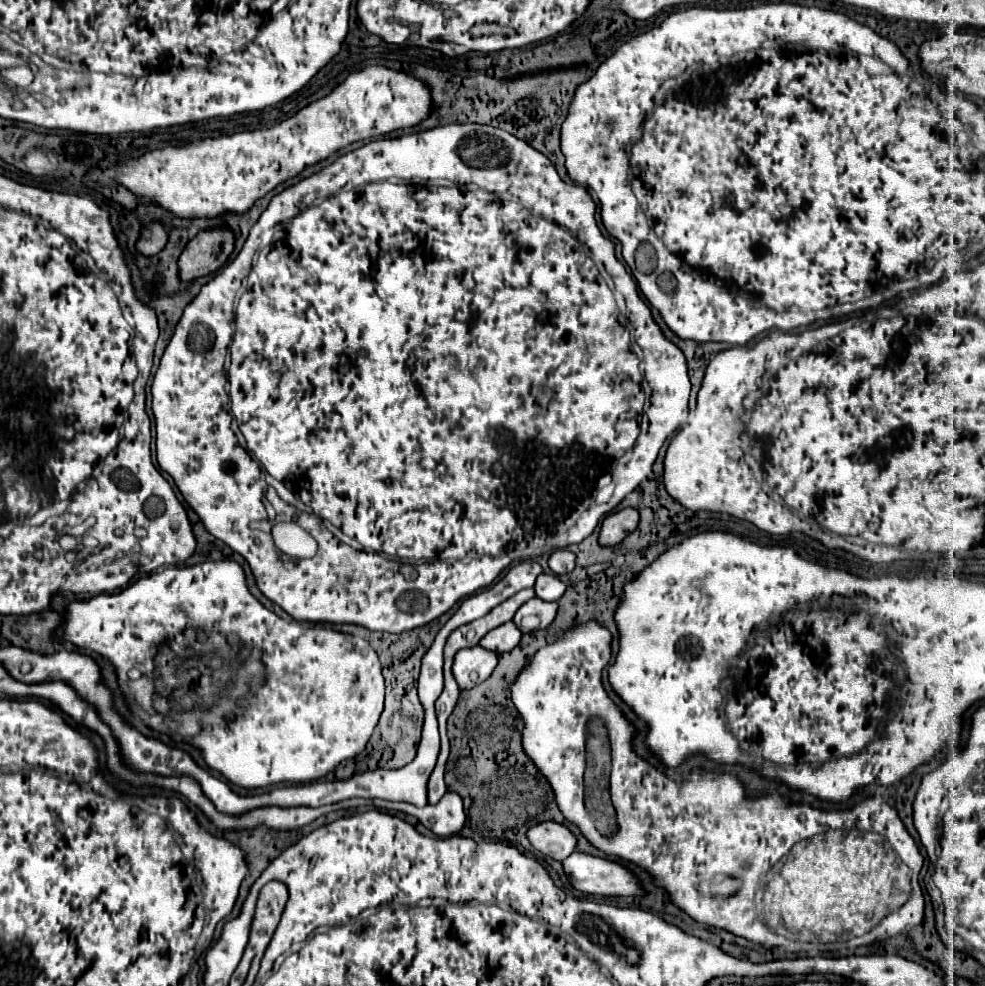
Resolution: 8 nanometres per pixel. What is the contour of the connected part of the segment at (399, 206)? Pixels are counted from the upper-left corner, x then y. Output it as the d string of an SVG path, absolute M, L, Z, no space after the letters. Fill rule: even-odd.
M453 123L453 125L445 125L445 127L435 127L435 129L429 129L429 131L421 131L421 133L405 133L405 135L401 135L401 137L395 137L395 139L379 139L379 141L373 141L373 143L367 143L367 145L363 145L363 147L361 147L361 149L357 149L357 151L351 151L351 153L347 153L347 155L343 155L343 157L339 157L339 159L337 159L337 161L335 161L335 163L331 163L331 165L327 165L327 167L323 167L323 169L321 169L321 171L319 171L319 173L315 173L315 175L311 175L311 177L305 177L305 179L303 179L303 187L301 187L301 181L299 181L299 183L297 183L297 185L299 185L299 187L297 187L297 189L299 189L299 201L311 201L311 203L317 203L317 205L299 205L299 207L307 207L307 209L306 209L306 210L304 210L304 211L302 211L302 212L301 212L301 213L299 213L299 214L298 214L298 215L297 215L297 216L295 216L295 185L291 185L291 187L287 187L287 189L285 189L285 191L281 191L281 193L279 193L279 195L275 195L275 197L273 197L273 199L271 199L271 203L269 203L269 205L268 205L268 207L267 207L267 209L265 209L265 211L263 211L263 213L262 213L262 214L261 214L261 216L260 216L260 218L259 218L259 220L258 220L258 221L257 221L257 223L256 223L256 224L255 224L255 225L253 225L253 229L251 229L251 233L249 233L249 237L247 237L247 241L245 241L245 245L243 245L243 249L241 249L241 251L239 251L239 255L237 255L237 257L235 257L235 259L233 259L233 263L229 263L229 265L227 265L227 267L225 267L225 269L223 269L223 271L221 271L221 273L219 273L219 275L215 275L215 277L213 277L213 279L211 279L211 281L209 281L209 283L207 283L207 285L203 285L203 289L201 289L201 293L199 293L199 295L197 295L197 297L195 297L195 299L193 299L193 301L191 301L191 305L187 305L187 307L185 307L185 311L183 311L183 317L181 317L181 321L179 321L179 323L177 323L177 329L175 329L175 333L173 333L173 337L171 337L171 341L169 341L169 345L167 345L167 349L165 349L165 353L163 353L163 357L161 357L161 365L159 365L159 369L157 369L157 373L155 373L155 379L153 379L153 385L151 385L151 395L153 395L153 417L155 417L155 431L157 431L157 463L159 463L159 467L161 467L161 469L163 469L163 471L167 471L167 473L169 473L169 475L171 475L171 477L173 477L173 481L175 481L175 485L177 485L177 487L179 487L179 491L181 491L181 495L183 495L183 497L185 497L185 501L187 501L187 503L189 503L189 507L191 507L191 509L193 509L193 511L195 511L195 513L197 513L197 515L199 515L199 519L201 519L201 521L203 521L203 525L205 525L205 529L207 529L207 531L209 531L209 533L211 533L211 535L213 535L213 537L217 537L217 539L221 539L221 541L223 541L223 543L227 543L227 545L229 545L229 547L231 547L231 549L233 549L233 551L237 551L237 553L239 553L239 555L243 555L243 557L245 557L245 561L247 561L247 563L248 563L248 564L249 564L249 567L250 567L250 569L251 569L251 573L253 573L253 577L255 577L255 583L257 583L257 587L259 587L259 591L261 591L261 593L263 593L263 595L265 595L265 597L267 597L267 599L271 599L271 601L275 601L275 603L277 603L277 605L281 605L281 607L283 607L283 609L285 609L285 611L287 611L287 613L289 613L289 615L291 615L291 617L293 617L293 619L297 619L297 621L311 621L311 623L317 623L317 621L331 621L331 623L357 623L357 625L363 625L363 627L367 627L367 629L371 629L371 631L387 631L387 633L403 633L403 631L409 631L409 629L415 629L415 627L421 627L421 625L427 625L427 623L431 623L431 621L433 621L433 619L437 619L437 617L441 617L441 615L443 615L443 613L445 613L445 611L449 611L449 609L451 609L451 607L453 607L453 605L455 605L455 603L457 603L457 601L459 601L459 599L461 599L461 597L467 597L467 595L471 595L471 593L475 593L475 591L479 591L479 589L483 589L483 587L487 587L487 585L491 585L491 583L493 583L493 581L495 581L495 579L497 579L497 577L499 577L499 573L501 573L501 571L503 571L503 569L505 569L505 567L509 567L509 565L512 565L512 564L513 564L513 563L514 563L514 562L518 562L518 561L522 561L522 560L530 560L530 559L533 559L533 557L539 557L539 555L543 555L543 553L551 553L551 551L553 551L553 549L559 549L559 548L566 548L566 547L567 547L567 546L569 546L569 545L573 545L573 544L577 544L577 543L580 543L580 542L581 542L581 541L583 541L583 540L584 540L584 539L585 539L585 538L586 538L586 537L588 537L588 536L589 536L589 535L590 535L590 534L592 534L592 533L593 533L593 530L594 530L594 529L595 529L595 528L596 528L596 526L597 526L597 525L598 525L598 523L599 523L599 521L600 521L600 519L601 519L601 518L602 518L602 517L604 517L604 516L605 516L605 515L607 515L607 514L609 514L609 513L610 513L610 512L611 512L611 511L613 511L613 509L615 509L615 507L617 507L617 505L619 505L619 503L621 503L621 501L623 501L623 499L625 499L625 495L629 495L629 493L631 493L631 491L633 491L633 489L635 489L635 487L637 487L637 485L639 485L639 481L641 481L641 479L643 479L643 477L645 477L645 475L647 475L647 473L649 473L649 471L651 471L651 465L653 465L653 463L655 463L655 459L657 459L657 453L659 453L659 449L661 449L661 445L663 445L663 441L665 441L665 439L667 439L667 435L671 435L671 433L675 433L675 431L677 431L677 429L679 429L679 427L681 427L681 425L683 425L683 423L685 423L685 419L687 419L687 417L689 417L689 409L687 409L687 403L689 403L689 391L691 391L691 381L689 381L689 373L687 373L687 361L685 361L685 355L683 355L683 351L681 351L681 349L679 349L679 347L677 347L677 345L675 345L675 343L671 343L671 341L669 341L669 339L667 339L667 337L665 337L665 335L663 335L663 331L661 331L661 327L659 327L659 325L657 325L657 323L655 323L655 319L653 319L653 315L651 315L651 309L649 309L649 307L647 307L647 305L645 305L645 303L643 303L643 301L641 301L641 297L639 297L639 293L637 293L637 285L635 285L635 281L633 281L633 279L631 279L631 275L629 275L629 273L627 273L627 271L625 271L625 267L623 267L623 265L621 265L621 263L619 263L619 259L617 259L617 257L615 257L615 245L613 245L613 241L611 241L611 239L607 239L607 237L605 237L605 235L603 235L603 233L601 233L601 229L599 229L599 227L597 227L597 221L595 221L595 203L593 203L593 199L591 199L591 195L589 195L589 193L587 193L587 189L585 189L585 187L579 187L579 185L573 185L573 183L565 183L565 181L563 181L563 179L561 179L561 177L559 177L559 175L557 175L557 171L555 171L555 167L553 167L553 165L551 165L551 161L549 161L549 159L547 159L547 157L545 157L545 155L543 155L543 153L539 153L539 151L535 151L535 149L533 149L533 147L531 147L531 145L527 145L527 143L525 143L525 141L521 141L521 139L517 139L517 137L515 137L515 135L511 135L511 133L507 133L507 131L503 131L503 129L495 129L495 127L489 127L489 125L477 125L477 123L465 123L465 125L457 125L457 123ZM511 241L513 241L513 253L505 253L505 249L501 249L501 247L503 247L503 243L511 243ZM587 249L589 249L589 251L591 251L591 253L593 253L593 257L595 257L595 261L601 261L601 263L603 263L603 267L605 267L605 271L607 271L607 273L609 273L609 275L611 275L611 277L608 277L608 276L607 276L607 277L603 277L603 276L604 276L604 275L601 275L601 274L600 274L600 271L597 271L597 267L595 267L595 261L593 261L593 259L591 259L591 257L587 257L587 253L585 253L585 251L587 251ZM245 277L247 277L247 279L249 279L249 283L247 283L247 291L245 291L245 293L243 293L243 295L241 295L241 299L239 299L239 305L237 305L237 309L235 309L235 337L233 337L233 330L234 330L234 327L233 327L233 320L234 320L234 299L235 299L235 297L236 297L236 295L237 295L237 293L238 293L238 291L239 291L239 289L240 289L240 288L241 288L241 286L242 286L242 281L243 281L243 279L244 279L244 278L245 278ZM628 328L629 328L629 329L630 329L630 331L631 331L631 335L632 335L632 336L633 336L633 337L635 337L635 341L634 341L634 343L633 343L633 346L632 346L632 349L631 349L631 341L629 341L629 339L630 339L630 336L629 336L629 331L627 331L627 330L628 330ZM232 339L233 339L233 345L231 345L231 367L229 367L229 373L227 373L227 375L225 375L225 369L223 369L223 361L225 361L225 357L226 357L226 355L227 355L227 352L228 352L228 348L229 348L229 345L230 345L230 344L231 344L231 342L232 342ZM639 367L640 367L640 369L641 369L641 371L642 371L642 373L643 373L643 375L644 375L644 381L645 381L645 383L646 383L646 384L647 384L647 386L648 386L648 387L649 387L649 389L647 389L647 391L649 391L649 396L648 396L648 399L647 399L647 401L646 401L646 402L645 402L645 395L643 395L643 389L641 389L641 373L639 373ZM227 377L229 377L229 385L231 385L231 389L229 389L229 395L231 395L231 413L232 413L232 414L233 414L233 416L234 416L234 417L235 417L235 418L236 418L236 420L237 420L237 421L238 421L238 423L239 423L239 429L241 429L241 433L243 433L243 435L244 435L244 437L245 437L245 441L246 441L246 447L247 447L247 449L249 449L249 451L250 451L250 452L251 452L251 454L252 454L252 455L253 455L253 457L254 457L254 459L253 459L253 457L251 457L251 455L249 455L249 451L247 451L247 449L243 449L243 447L241 447L241 445L239 445L239 441L237 441L237 437L235 437L235 433L233 433L233 429L231 429L231 413L229 413L229 407L230 407L230 406L229 406L229 405L230 405L230 401L229 401L229 397L228 397L228 394L227 394L227 391L225 391L225 383L227 383ZM629 449L631 449L631 453L630 453L630 457L629 457L629 458L628 458L628 459L629 459L629 462L628 462L628 463L627 463L627 464L626 464L626 465L613 465L613 463L615 463L615 461L617 461L617 459L619 459L619 457L621 457L621 455L625 455L625 453L627 453L627 451L629 451ZM565 481L569 481L569 485L571 485L571 489L573 489L573 491L575 491L575 493L579 493L579 497L565 497ZM515 491L523 491L523 497L517 497L517 493L515 493ZM279 497L280 497L280 498L281 498L281 499L282 499L282 500L284 500L284 501L285 501L285 502L287 502L287 503L288 503L288 504L291 504L291 505L293 505L293 506L295 506L295 507L297 507L297 508L298 508L298 509L300 509L300 510L303 510L303 511L304 511L304 510L305 510L305 511L306 511L306 512L309 512L309 513L310 513L310 507L311 507L311 509L313 509L313 513L315 513L315 515L319 515L319 517L321 517L321 519L322 519L322 520L323 520L323 519L325 519L325 520L323 520L323 522L324 522L324 523L325 523L325 525L326 525L326 527L327 527L327 528L328 528L328 529L329 529L329 530L330 530L330 531L331 531L331 532L332 532L332 533L333 533L333 534L334 534L334 535L335 535L335 536L336 536L336 537L333 537L333 535L331 535L331 533L329 533L329 535L327 535L327 539L325 539L325 547L319 547L319 549L323 549L323 557L321 557L321 555L317 555L317 557L311 557L311 559L299 559L299 561L293 561L293 559L287 559L287 557L283 557L283 555L281 555L281 553L279 553L279 551L277 551L277 549L275 549L275 545L273 545L273 541L271 541L271 535L267 535L267 533L263 533L263 531L261 531L261 529L253 529L253 520L262 520L262 519L264 519L264 518L267 518L267 517L268 517L268 516L267 516L267 512L266 512L266 508L265 508L265 503L264 503L264 501L266 501L266 500L267 500L267 499L268 499L268 498L279 498ZM557 507L559 507L559 511L561 511L561 509L569 509L569 511L573 511L573 513L567 513L567 515L555 515L555 509L557 509ZM356 543L358 543L358 544L359 544L359 545L360 545L360 546L361 546L361 547L362 547L362 548L363 548L363 549L356 549ZM403 563L411 563L411 565L413 565L413 567L415 567L415 569L417 569L417 579L413 579L413 581L407 581L407 579L405 579L405 577L403 577L403 575L401 575L401 573L399 573L399 565L403 565Z

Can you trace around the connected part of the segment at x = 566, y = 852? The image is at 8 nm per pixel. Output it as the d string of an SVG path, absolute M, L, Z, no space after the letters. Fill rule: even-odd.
M543 821L531 829L527 829L529 843L543 855L549 855L557 861L563 861L577 849L577 839L571 831L555 821Z

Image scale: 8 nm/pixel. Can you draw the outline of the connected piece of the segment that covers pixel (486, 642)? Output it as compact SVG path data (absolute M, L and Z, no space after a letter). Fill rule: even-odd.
M509 621L509 623L503 623L501 627L491 629L479 641L479 645L495 653L505 653L505 651L511 651L519 643L519 639L521 639L521 631L515 627L513 621Z

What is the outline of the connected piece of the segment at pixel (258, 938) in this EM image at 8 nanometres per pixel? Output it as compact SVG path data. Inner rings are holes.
M279 881L267 883L257 897L257 905L255 905L255 915L253 915L253 923L251 923L251 933L249 933L249 941L255 941L255 957L269 945L275 927L281 919L283 907L287 903L287 887Z

